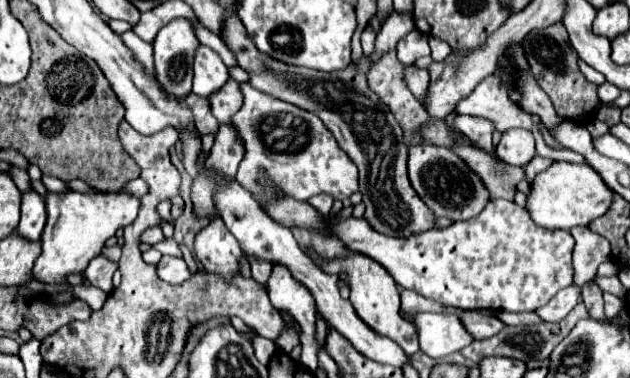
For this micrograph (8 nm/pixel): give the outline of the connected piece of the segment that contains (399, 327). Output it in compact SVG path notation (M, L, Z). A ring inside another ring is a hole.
M347 250L347 258L339 258L339 260L331 260L331 262L325 262L321 260L319 256L311 254L311 258L323 268L323 272L333 272L333 274L341 274L341 272L349 272L349 284L351 284L351 304L357 312L357 316L371 328L375 330L377 334L385 336L385 338L391 338L393 342L397 342L401 346L401 350L405 354L413 354L419 350L417 346L417 330L413 324L407 324L401 316L399 316L399 286L397 282L385 272L385 268L381 268L381 264L377 264L375 260L363 256L363 254L357 254L357 252L351 252Z

